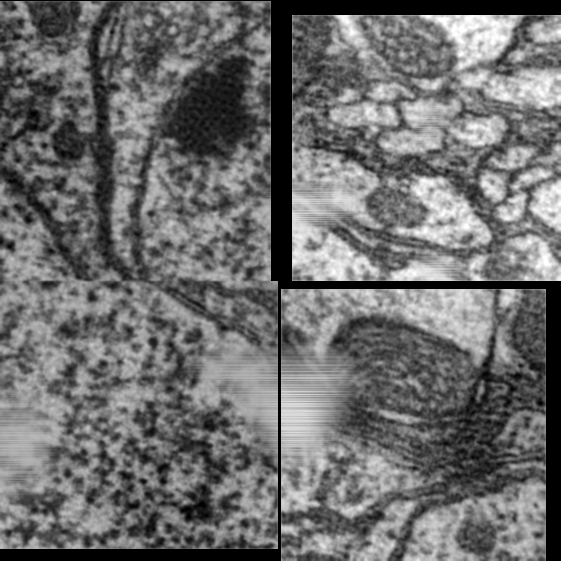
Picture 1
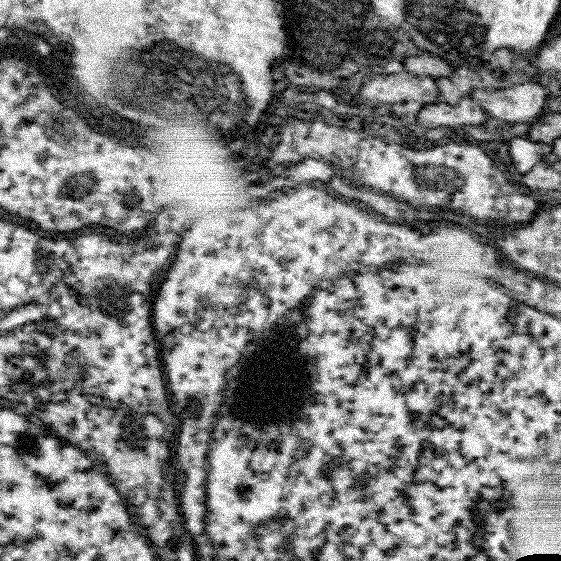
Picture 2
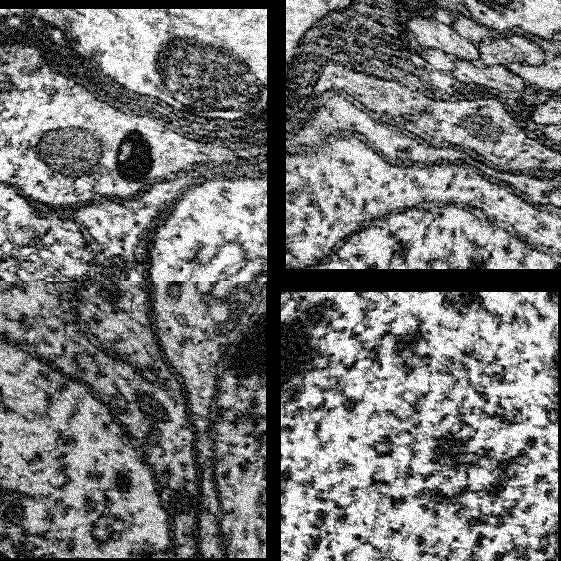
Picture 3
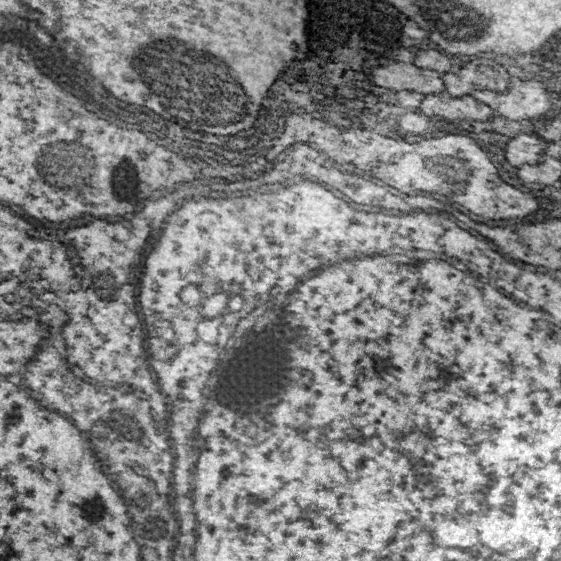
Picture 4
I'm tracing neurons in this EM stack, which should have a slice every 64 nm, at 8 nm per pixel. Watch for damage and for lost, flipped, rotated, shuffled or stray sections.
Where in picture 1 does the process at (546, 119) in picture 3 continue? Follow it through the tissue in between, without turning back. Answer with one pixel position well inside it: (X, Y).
(494, 185)

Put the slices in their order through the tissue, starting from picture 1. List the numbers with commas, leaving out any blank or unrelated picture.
1, 2, 4, 3

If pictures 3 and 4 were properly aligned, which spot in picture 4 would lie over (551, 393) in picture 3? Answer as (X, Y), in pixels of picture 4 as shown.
(531, 414)

